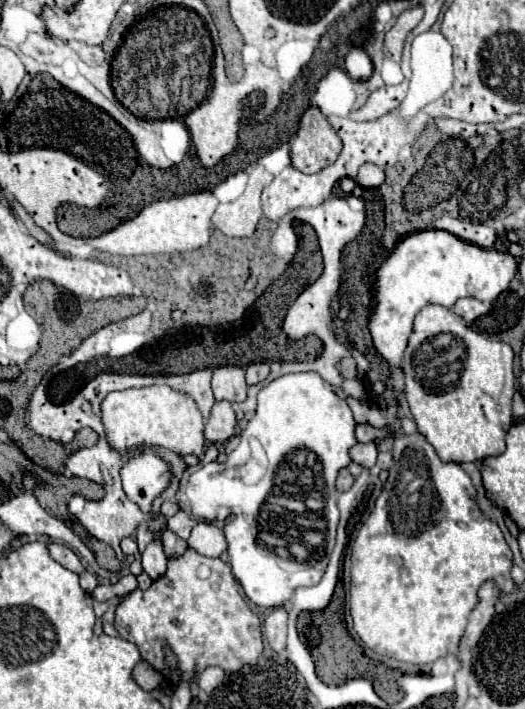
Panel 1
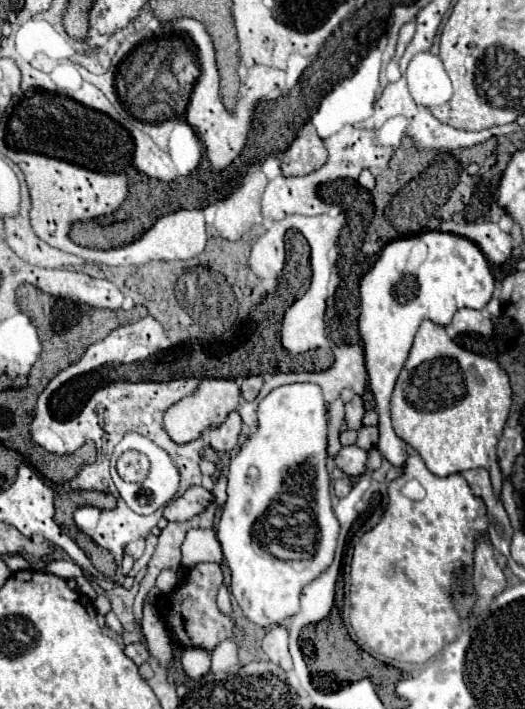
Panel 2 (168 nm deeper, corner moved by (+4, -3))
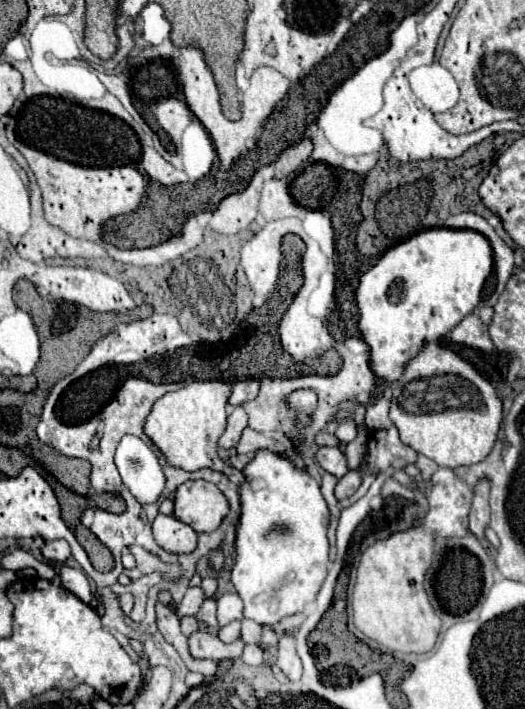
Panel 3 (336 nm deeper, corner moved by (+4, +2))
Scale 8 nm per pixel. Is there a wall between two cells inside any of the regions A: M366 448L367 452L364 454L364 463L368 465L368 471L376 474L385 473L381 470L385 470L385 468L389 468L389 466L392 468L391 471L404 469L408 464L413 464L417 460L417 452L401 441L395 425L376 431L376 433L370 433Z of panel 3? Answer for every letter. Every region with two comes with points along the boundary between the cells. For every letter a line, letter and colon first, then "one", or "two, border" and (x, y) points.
A: one

